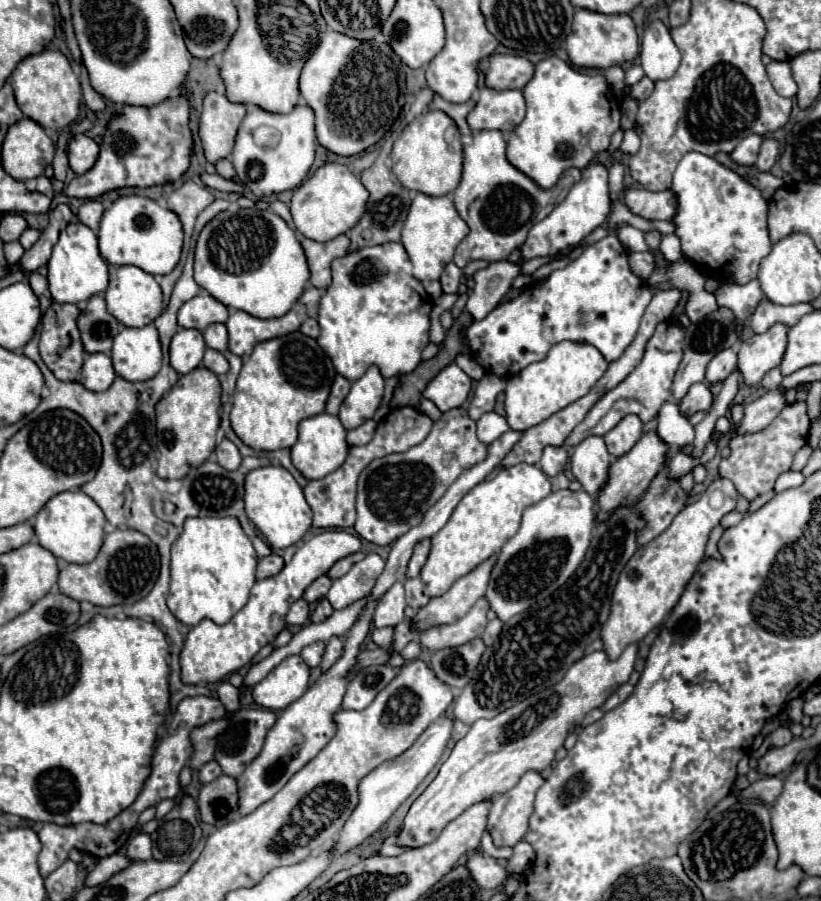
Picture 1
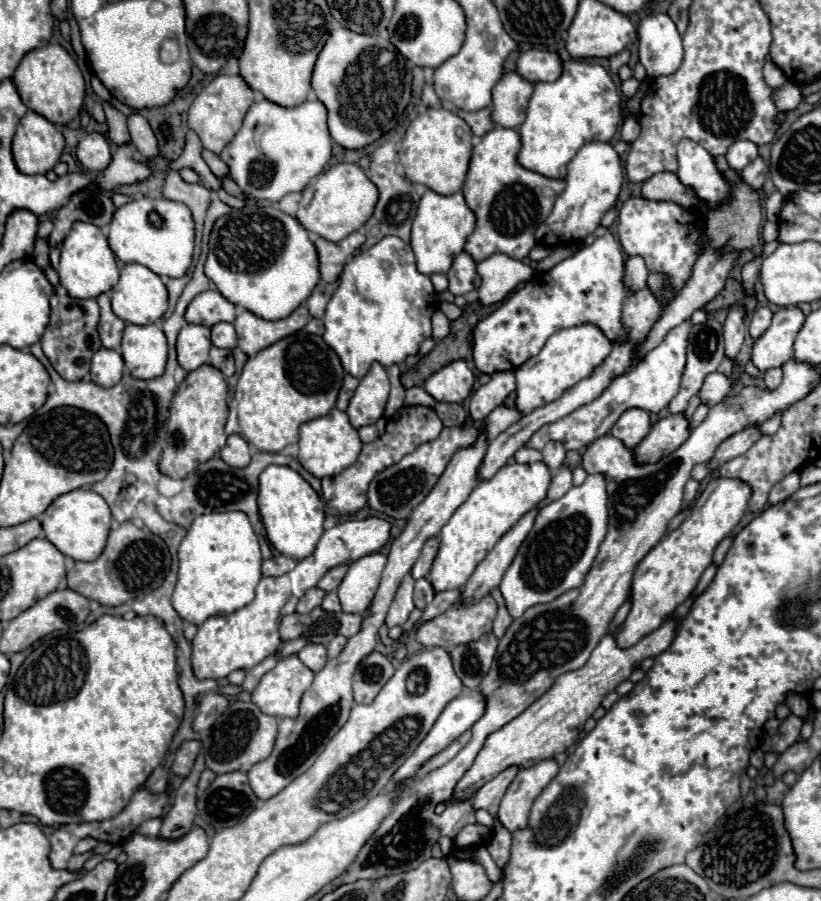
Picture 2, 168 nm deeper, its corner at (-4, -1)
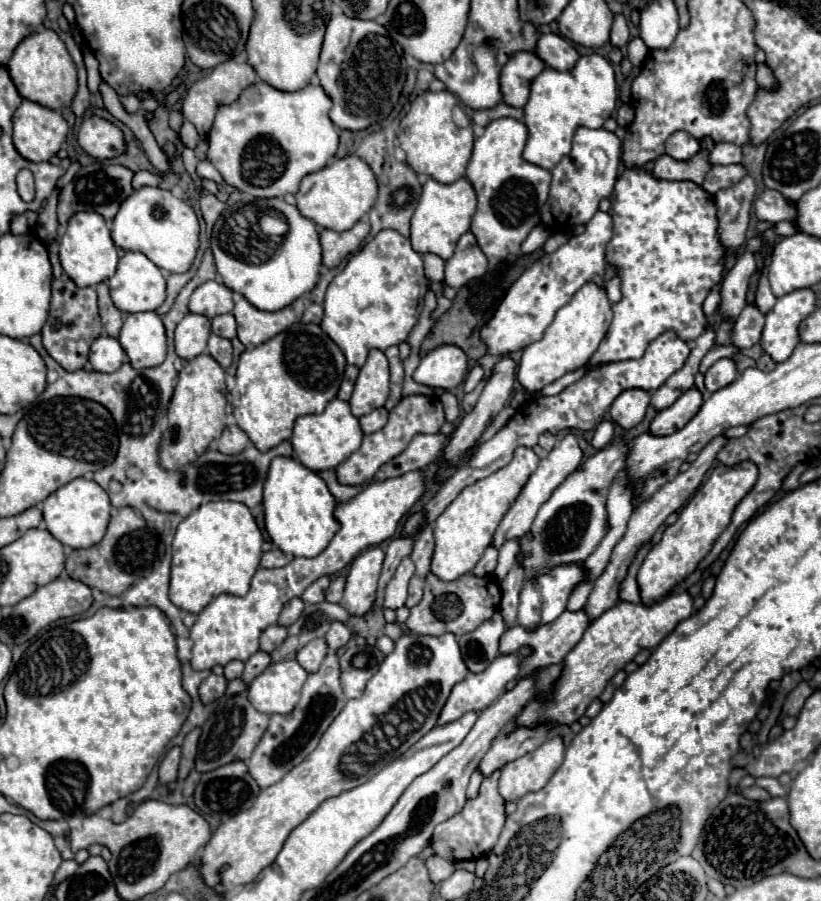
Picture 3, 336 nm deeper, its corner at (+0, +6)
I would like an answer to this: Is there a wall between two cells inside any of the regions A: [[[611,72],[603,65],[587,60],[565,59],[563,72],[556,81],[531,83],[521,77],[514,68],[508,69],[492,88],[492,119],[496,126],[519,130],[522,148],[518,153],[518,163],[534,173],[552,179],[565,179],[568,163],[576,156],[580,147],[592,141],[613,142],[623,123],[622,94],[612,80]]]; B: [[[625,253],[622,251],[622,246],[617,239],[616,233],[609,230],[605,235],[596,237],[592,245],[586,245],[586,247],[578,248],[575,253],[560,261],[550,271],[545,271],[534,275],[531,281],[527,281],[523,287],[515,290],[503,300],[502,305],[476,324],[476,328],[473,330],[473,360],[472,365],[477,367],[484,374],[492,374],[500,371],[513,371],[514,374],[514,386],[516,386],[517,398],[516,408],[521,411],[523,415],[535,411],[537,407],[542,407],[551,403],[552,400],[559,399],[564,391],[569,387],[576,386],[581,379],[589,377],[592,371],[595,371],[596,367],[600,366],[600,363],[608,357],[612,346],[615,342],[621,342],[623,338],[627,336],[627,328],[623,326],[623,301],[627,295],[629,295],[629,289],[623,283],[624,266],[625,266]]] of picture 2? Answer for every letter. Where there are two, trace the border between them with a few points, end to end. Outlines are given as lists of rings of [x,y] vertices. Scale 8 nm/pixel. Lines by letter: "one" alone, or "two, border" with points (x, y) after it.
A: two, border (533, 83), (525, 117), (518, 125), (518, 128)
B: two, border (613, 343), (592, 322), (561, 328), (545, 341), (536, 354), (513, 372)

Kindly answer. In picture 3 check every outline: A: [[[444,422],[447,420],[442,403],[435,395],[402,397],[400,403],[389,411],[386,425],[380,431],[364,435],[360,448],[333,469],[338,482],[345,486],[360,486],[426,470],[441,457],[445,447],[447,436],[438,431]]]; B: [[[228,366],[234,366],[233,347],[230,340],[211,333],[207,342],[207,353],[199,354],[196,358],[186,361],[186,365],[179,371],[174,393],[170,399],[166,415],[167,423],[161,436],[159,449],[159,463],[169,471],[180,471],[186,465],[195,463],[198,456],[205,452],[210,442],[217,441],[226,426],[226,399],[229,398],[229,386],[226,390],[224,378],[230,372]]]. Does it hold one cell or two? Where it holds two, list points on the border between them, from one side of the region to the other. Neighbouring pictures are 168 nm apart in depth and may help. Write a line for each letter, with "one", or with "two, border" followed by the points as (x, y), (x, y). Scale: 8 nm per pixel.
A: two, border (438, 432), (418, 433), (405, 448), (386, 461), (375, 472), (372, 477), (373, 480)
B: two, border (207, 352), (217, 363), (227, 372)

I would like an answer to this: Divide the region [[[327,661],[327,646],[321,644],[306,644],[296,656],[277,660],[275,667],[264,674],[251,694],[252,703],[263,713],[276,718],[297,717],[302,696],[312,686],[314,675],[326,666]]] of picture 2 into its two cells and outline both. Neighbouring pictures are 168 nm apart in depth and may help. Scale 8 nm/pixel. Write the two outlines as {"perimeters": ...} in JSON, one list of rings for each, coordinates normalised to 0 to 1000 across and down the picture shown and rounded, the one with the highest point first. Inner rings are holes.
{"perimeters":[[[[373,715],[361,728],[382,748],[391,745],[401,734],[398,717],[391,715]]],[[[363,728],[337,733],[306,770],[307,780],[336,797],[362,796],[368,772],[380,761],[382,749]]]]}

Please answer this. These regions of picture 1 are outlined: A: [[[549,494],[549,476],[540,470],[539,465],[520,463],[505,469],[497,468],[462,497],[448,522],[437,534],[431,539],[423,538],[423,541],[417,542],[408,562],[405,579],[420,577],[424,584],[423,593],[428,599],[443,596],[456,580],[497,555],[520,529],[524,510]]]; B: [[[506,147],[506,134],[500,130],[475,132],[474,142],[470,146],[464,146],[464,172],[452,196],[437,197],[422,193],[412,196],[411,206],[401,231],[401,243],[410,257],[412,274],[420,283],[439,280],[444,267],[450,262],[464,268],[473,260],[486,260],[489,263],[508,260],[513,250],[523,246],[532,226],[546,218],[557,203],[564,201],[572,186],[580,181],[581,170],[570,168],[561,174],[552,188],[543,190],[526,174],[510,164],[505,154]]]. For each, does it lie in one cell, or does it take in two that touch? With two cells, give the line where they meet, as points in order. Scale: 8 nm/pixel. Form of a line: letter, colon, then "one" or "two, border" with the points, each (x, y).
A: two, border (431, 539), (429, 552), (419, 571), (419, 576)
B: two, border (451, 197), (457, 214), (468, 228), (468, 233), (455, 247), (452, 257), (453, 261)

